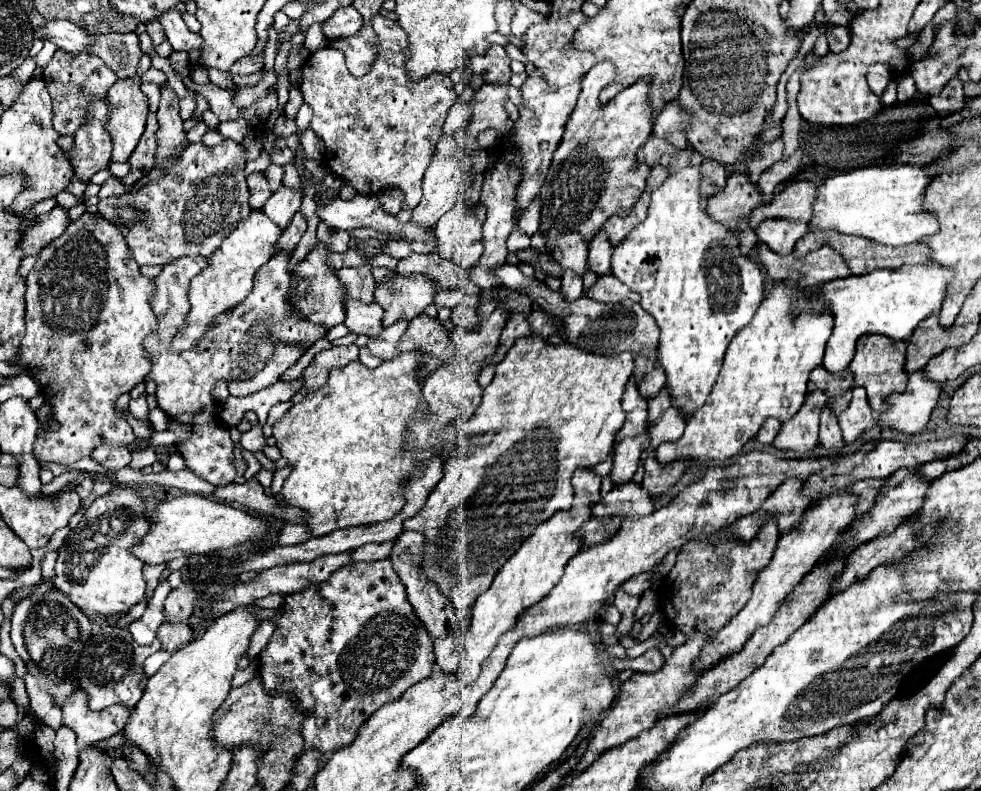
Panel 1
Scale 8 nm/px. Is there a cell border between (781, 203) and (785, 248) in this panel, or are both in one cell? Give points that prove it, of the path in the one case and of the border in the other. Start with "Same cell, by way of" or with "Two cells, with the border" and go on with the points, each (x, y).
Two cells, with the border (756, 224), (759, 224), (763, 219), (769, 217), (788, 217), (794, 220), (803, 220), (804, 222), (809, 223)

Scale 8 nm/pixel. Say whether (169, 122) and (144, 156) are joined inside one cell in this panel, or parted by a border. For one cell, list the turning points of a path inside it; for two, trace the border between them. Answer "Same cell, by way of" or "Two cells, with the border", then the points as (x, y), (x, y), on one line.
Two cells, with the border (155, 168), (156, 150), (158, 149), (158, 139), (156, 138), (156, 132), (159, 128), (159, 122), (156, 113)

